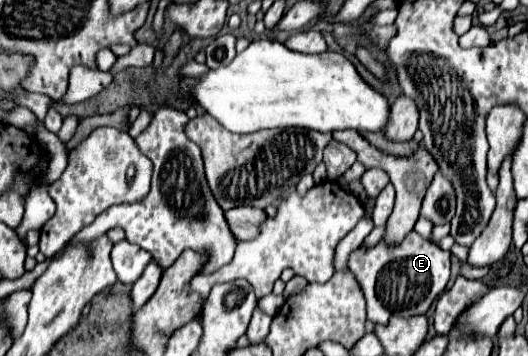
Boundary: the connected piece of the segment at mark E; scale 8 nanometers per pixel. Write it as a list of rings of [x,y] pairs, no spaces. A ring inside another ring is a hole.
[[[411,231],[399,247],[387,247],[383,241],[371,249],[355,249],[349,257],[349,269],[357,277],[361,291],[367,301],[367,319],[373,323],[387,323],[389,315],[403,315],[403,317],[413,317],[413,315],[425,315],[435,297],[447,287],[449,281],[449,271],[451,271],[451,253],[443,251],[439,245],[435,245],[431,239],[423,239],[415,231]]]

